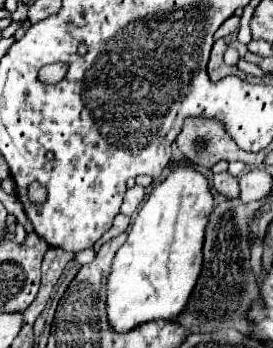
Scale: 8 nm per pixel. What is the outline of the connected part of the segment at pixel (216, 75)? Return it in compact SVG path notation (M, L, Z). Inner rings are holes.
M218 39L214 43L214 47L212 47L212 55L210 55L210 63L208 63L208 75L210 75L210 79L212 81L220 81L226 75L236 75L236 77L240 77L244 81L252 81L254 83L256 77L246 75L238 67L230 67L230 65L224 63L224 51L226 51L226 41L224 39Z

